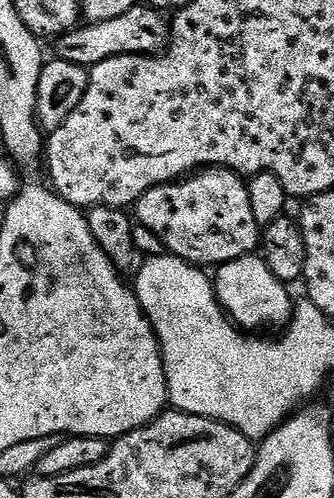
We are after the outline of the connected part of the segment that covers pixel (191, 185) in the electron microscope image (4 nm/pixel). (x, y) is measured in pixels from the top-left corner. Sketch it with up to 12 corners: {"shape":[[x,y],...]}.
{"shape":[[221,166],[150,188],[135,221],[219,268],[257,253],[248,182]]}

